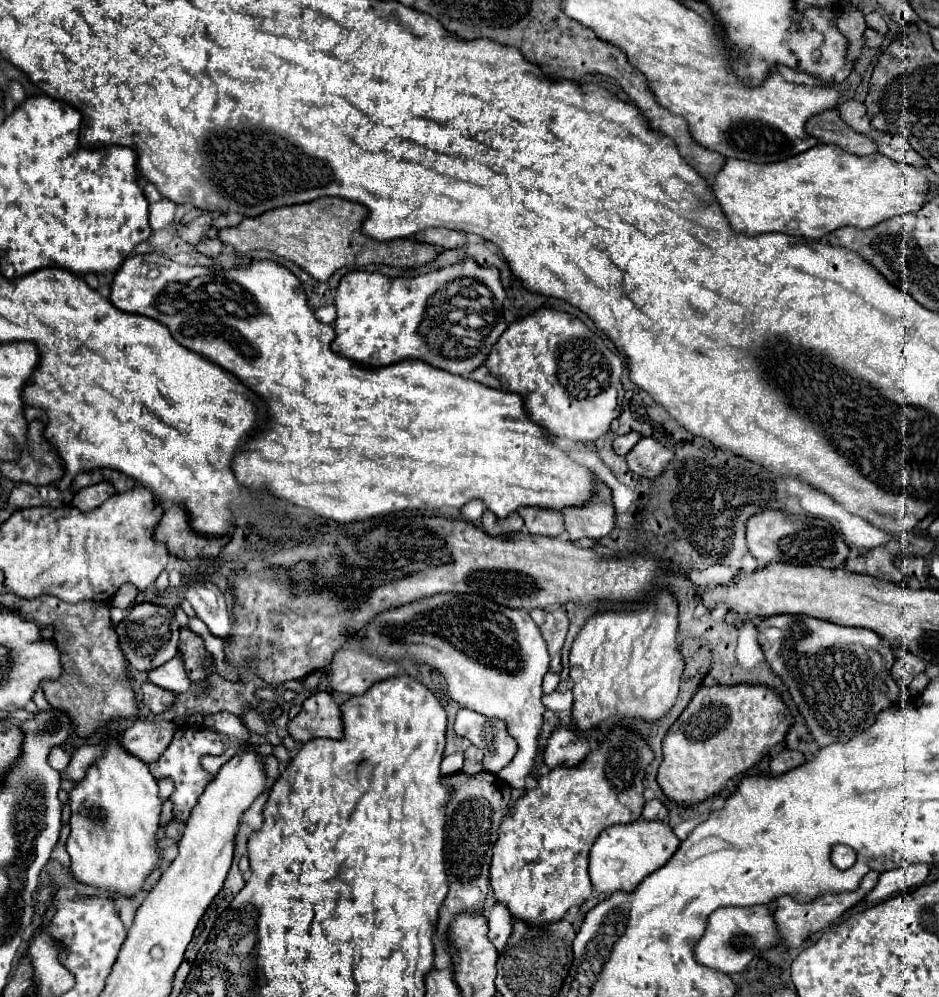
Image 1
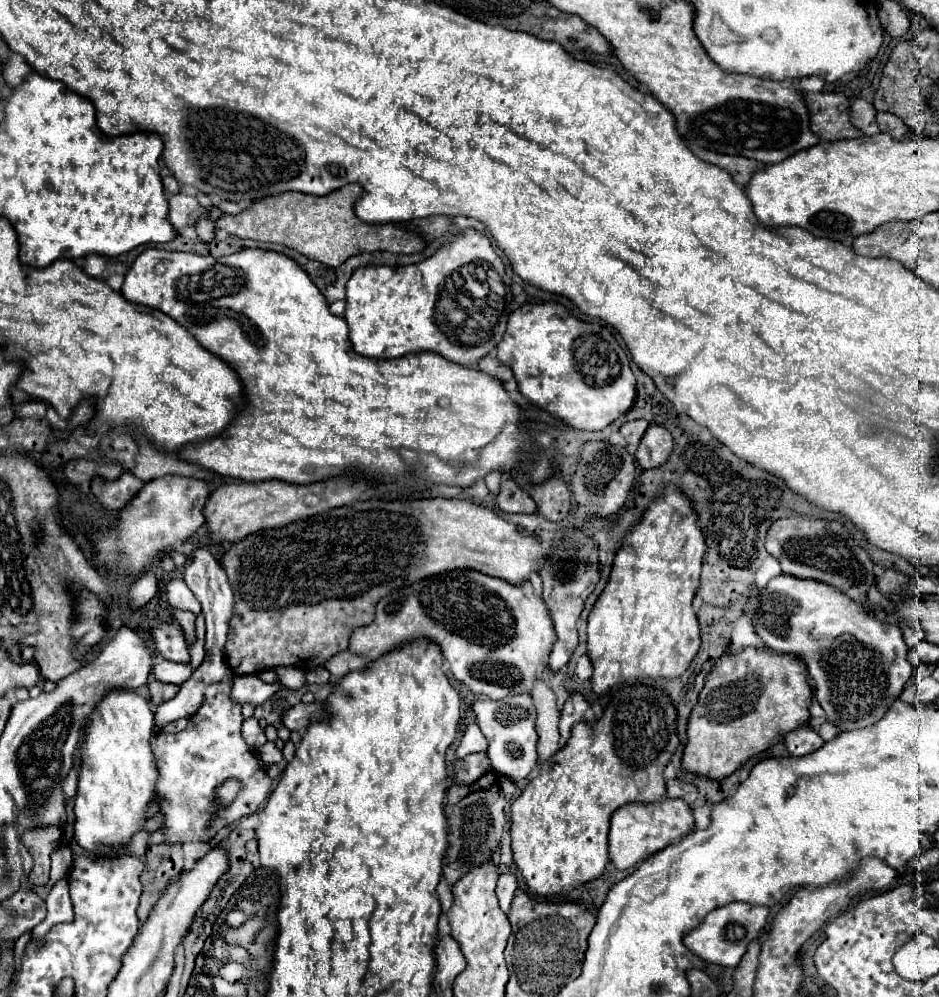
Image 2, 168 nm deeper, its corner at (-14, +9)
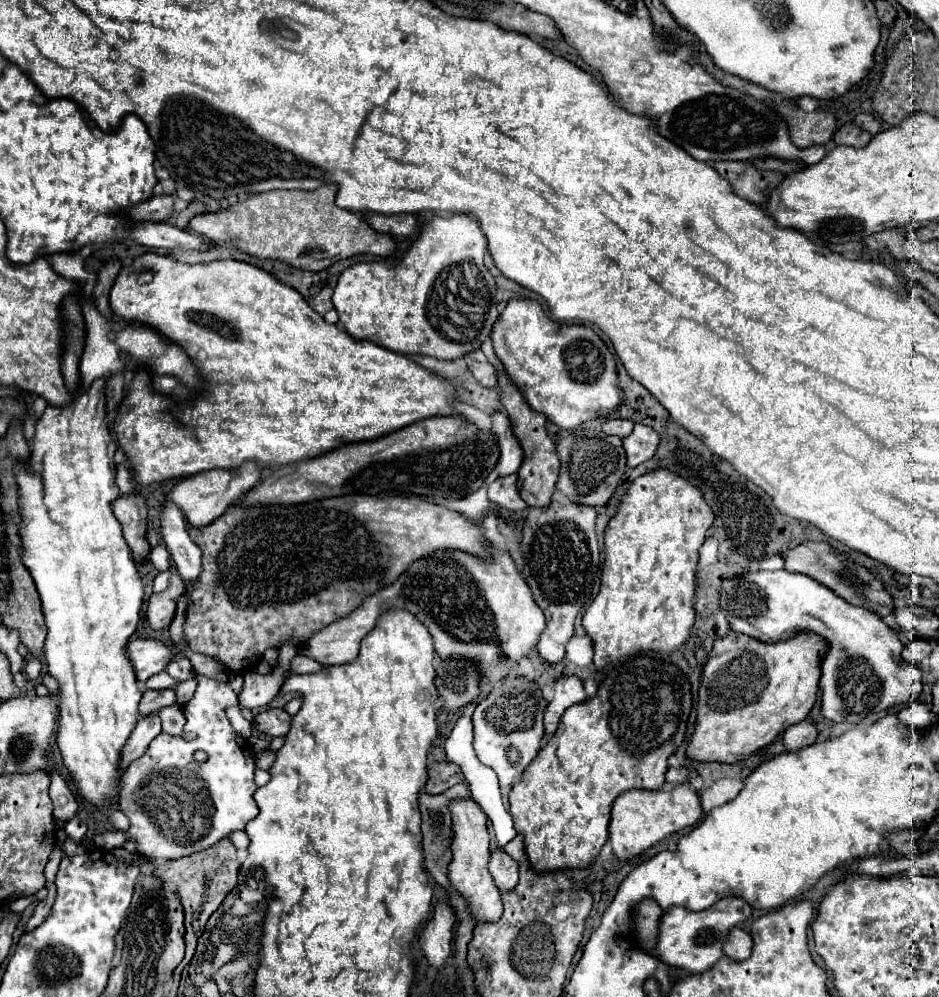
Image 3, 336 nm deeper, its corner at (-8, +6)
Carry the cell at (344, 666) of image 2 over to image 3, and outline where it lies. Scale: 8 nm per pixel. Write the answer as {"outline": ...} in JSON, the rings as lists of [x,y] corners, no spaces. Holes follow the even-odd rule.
{"outline":[[[297,655],[293,661],[291,661],[291,673],[317,673],[321,671],[323,665],[315,659],[309,659],[305,655]]]}

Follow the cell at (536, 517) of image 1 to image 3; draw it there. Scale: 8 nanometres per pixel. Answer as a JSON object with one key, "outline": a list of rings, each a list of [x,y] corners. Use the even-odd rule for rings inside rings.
{"outline":[[[499,373],[499,385],[501,385],[501,403],[509,413],[511,419],[511,429],[513,435],[517,437],[521,449],[523,449],[523,463],[517,471],[519,479],[517,479],[517,489],[521,493],[521,499],[529,505],[529,507],[549,507],[551,505],[551,495],[555,491],[555,483],[559,479],[559,469],[561,469],[561,461],[557,457],[557,449],[555,443],[549,439],[547,431],[545,431],[545,415],[533,411],[527,401],[523,399],[523,395],[517,391],[517,387],[507,379],[505,373]]]}

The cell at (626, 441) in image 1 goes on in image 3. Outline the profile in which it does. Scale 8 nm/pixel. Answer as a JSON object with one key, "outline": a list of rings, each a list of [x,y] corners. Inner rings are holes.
{"outline":[[[611,419],[611,421],[605,421],[603,423],[603,431],[607,435],[617,435],[617,437],[627,437],[631,431],[633,431],[633,421],[629,419]]]}

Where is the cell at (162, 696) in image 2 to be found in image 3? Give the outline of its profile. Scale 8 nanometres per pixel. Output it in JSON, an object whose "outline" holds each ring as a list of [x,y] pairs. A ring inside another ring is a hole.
{"outline":[[[173,689],[143,691],[143,699],[139,703],[139,713],[151,715],[151,713],[157,713],[159,709],[163,709],[167,705],[175,705],[175,691]]]}

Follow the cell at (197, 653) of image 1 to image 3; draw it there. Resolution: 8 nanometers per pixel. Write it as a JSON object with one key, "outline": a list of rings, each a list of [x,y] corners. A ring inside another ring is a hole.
{"outline":[[[171,565],[171,571],[173,571],[173,577],[171,577],[169,589],[163,593],[151,595],[147,605],[147,619],[153,629],[167,629],[171,625],[177,609],[177,599],[185,593],[185,587],[177,575],[175,565]]]}

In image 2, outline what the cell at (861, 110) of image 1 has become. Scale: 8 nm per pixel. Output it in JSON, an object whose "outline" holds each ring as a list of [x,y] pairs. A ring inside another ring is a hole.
{"outline":[[[857,98],[851,102],[851,124],[861,130],[865,136],[875,136],[879,134],[879,126],[875,122],[875,108],[863,100],[863,98]]]}

